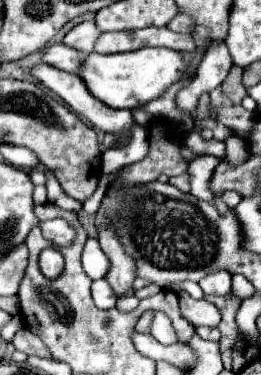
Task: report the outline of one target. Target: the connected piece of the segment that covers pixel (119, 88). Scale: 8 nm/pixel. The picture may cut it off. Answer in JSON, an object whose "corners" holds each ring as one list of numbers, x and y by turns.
{"corners":[[141,48,121,54,97,54,91,52,81,68,79,78,85,82,91,96,111,108,137,108,157,98,165,88,175,84,185,72,185,64,179,52,169,48]]}

